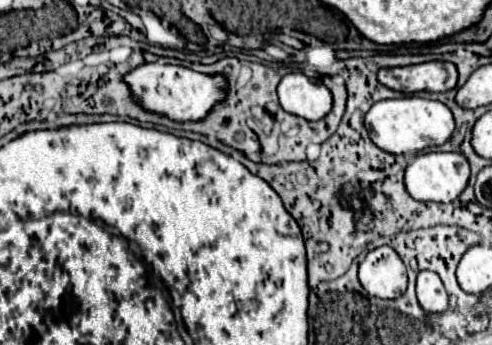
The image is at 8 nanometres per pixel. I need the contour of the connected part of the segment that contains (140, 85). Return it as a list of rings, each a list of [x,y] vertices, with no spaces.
[[[145,63],[131,73],[125,75],[135,99],[143,103],[145,109],[167,115],[173,121],[199,121],[207,115],[207,111],[223,99],[223,91],[227,89],[227,83],[219,79],[219,75],[209,77],[197,71],[191,71],[187,67],[179,65],[159,65],[159,63]]]

